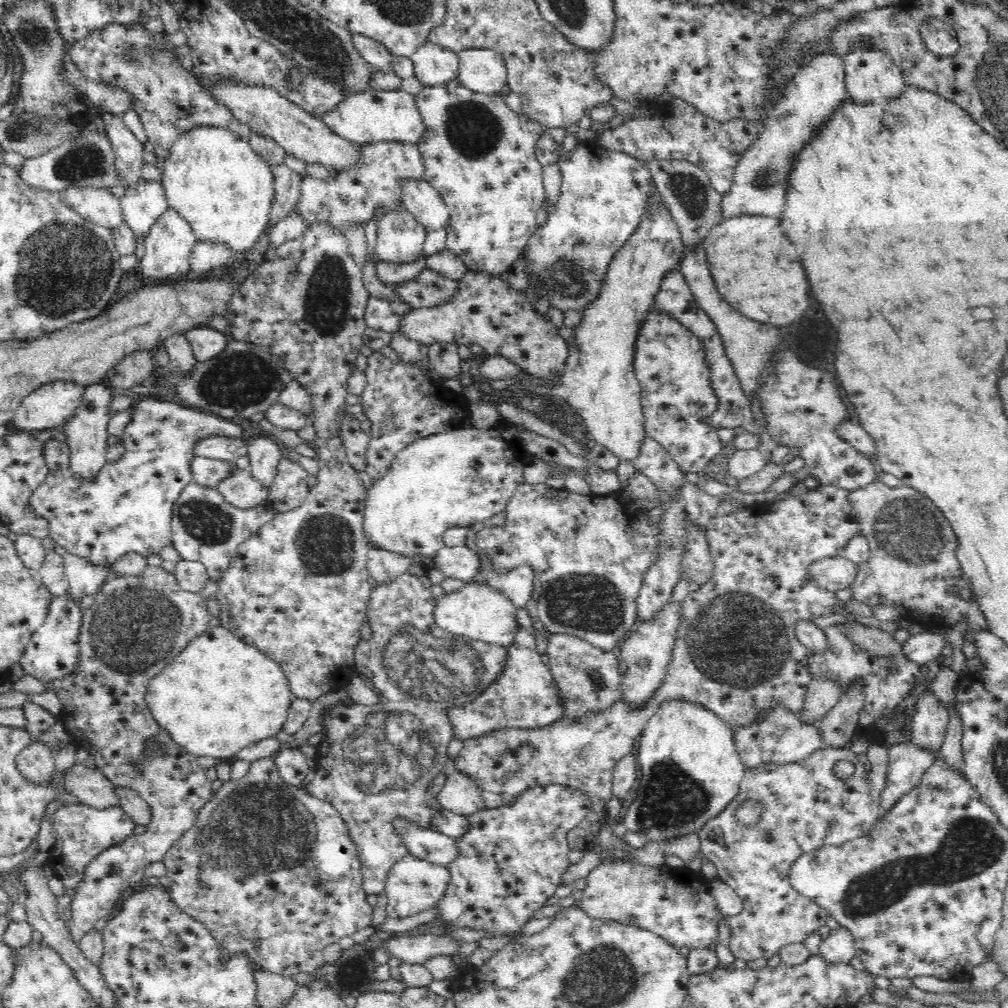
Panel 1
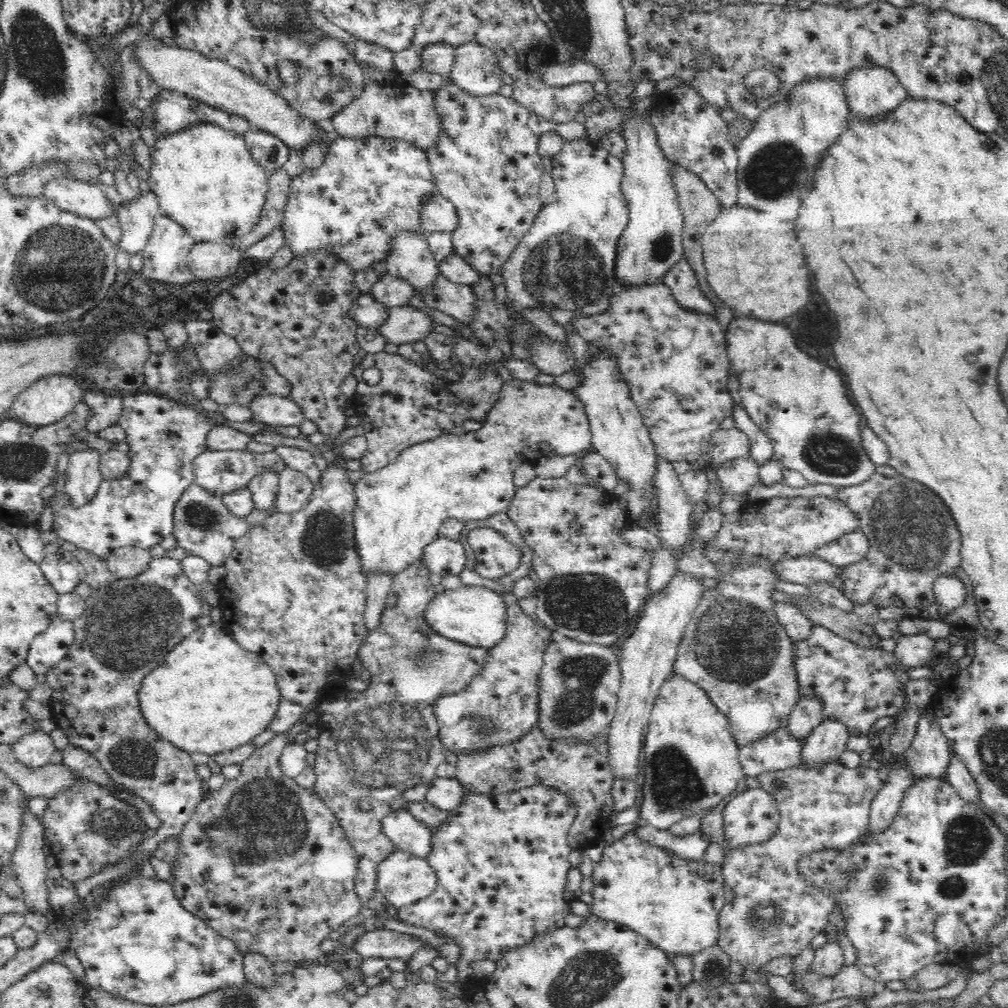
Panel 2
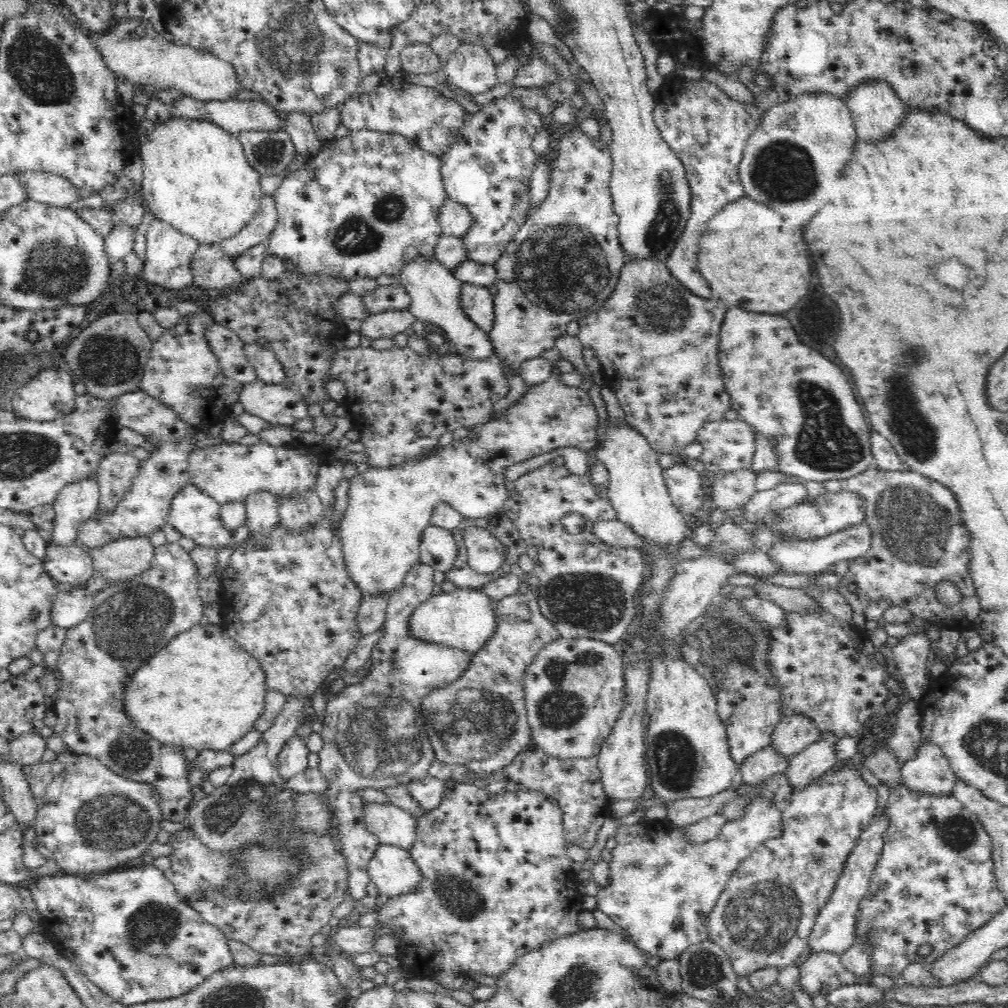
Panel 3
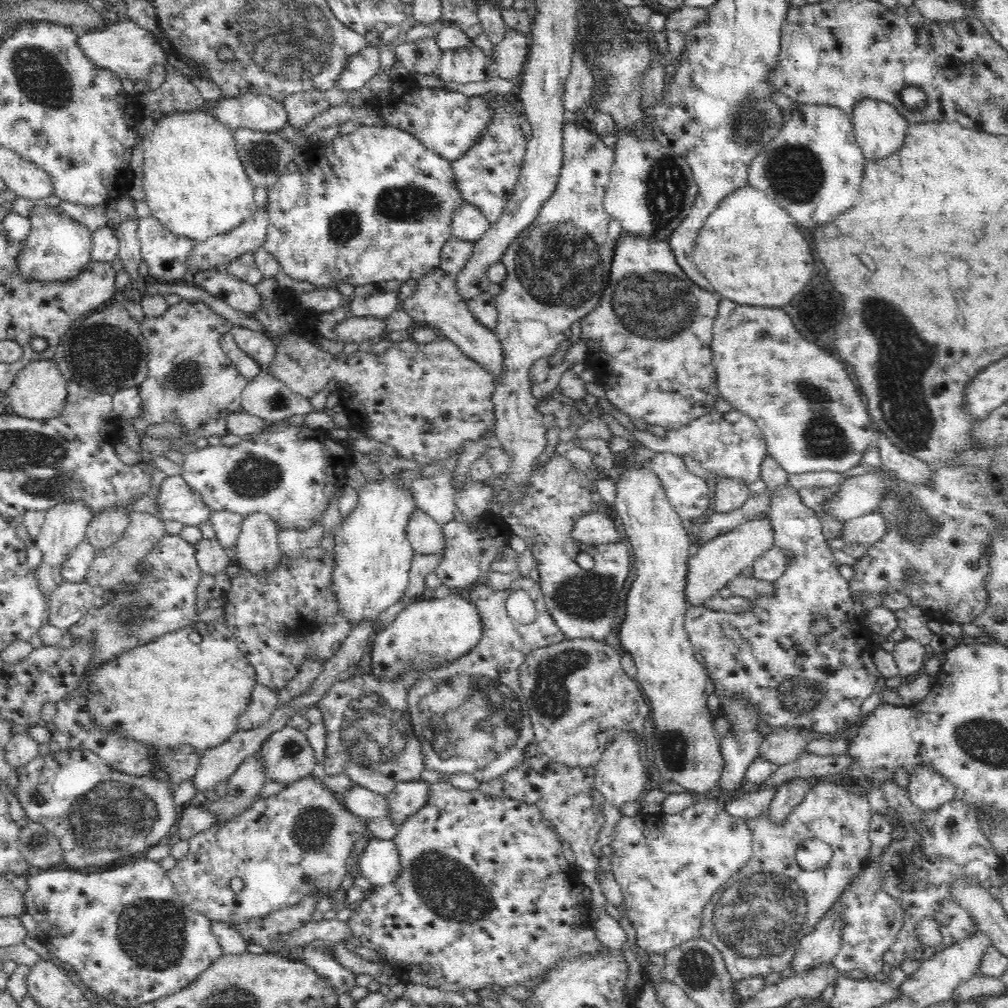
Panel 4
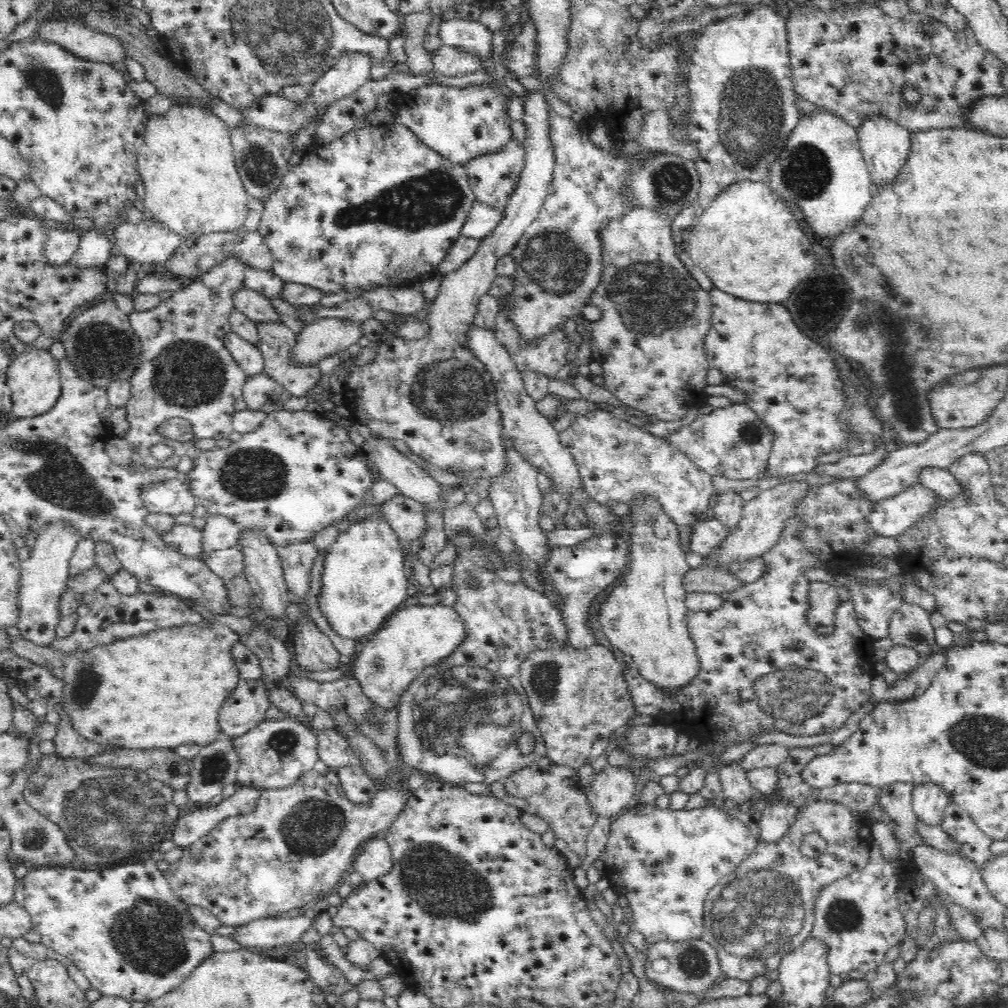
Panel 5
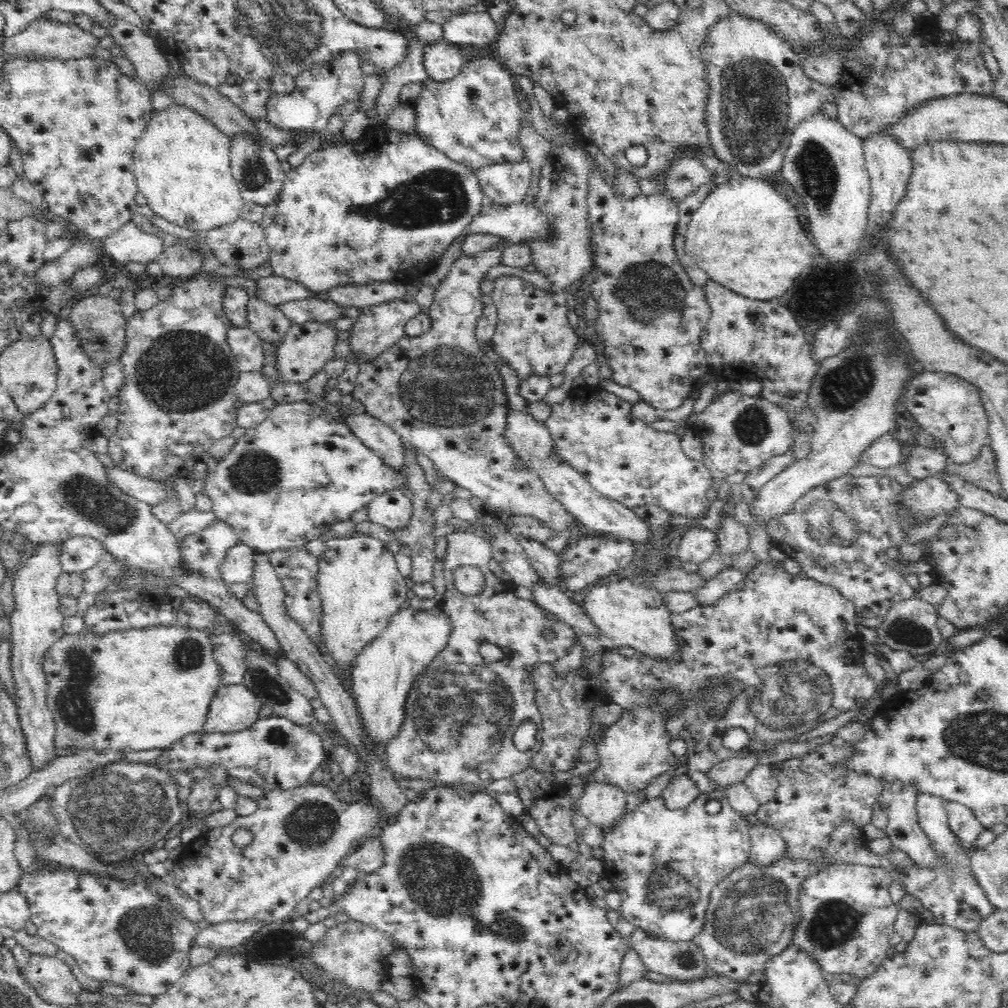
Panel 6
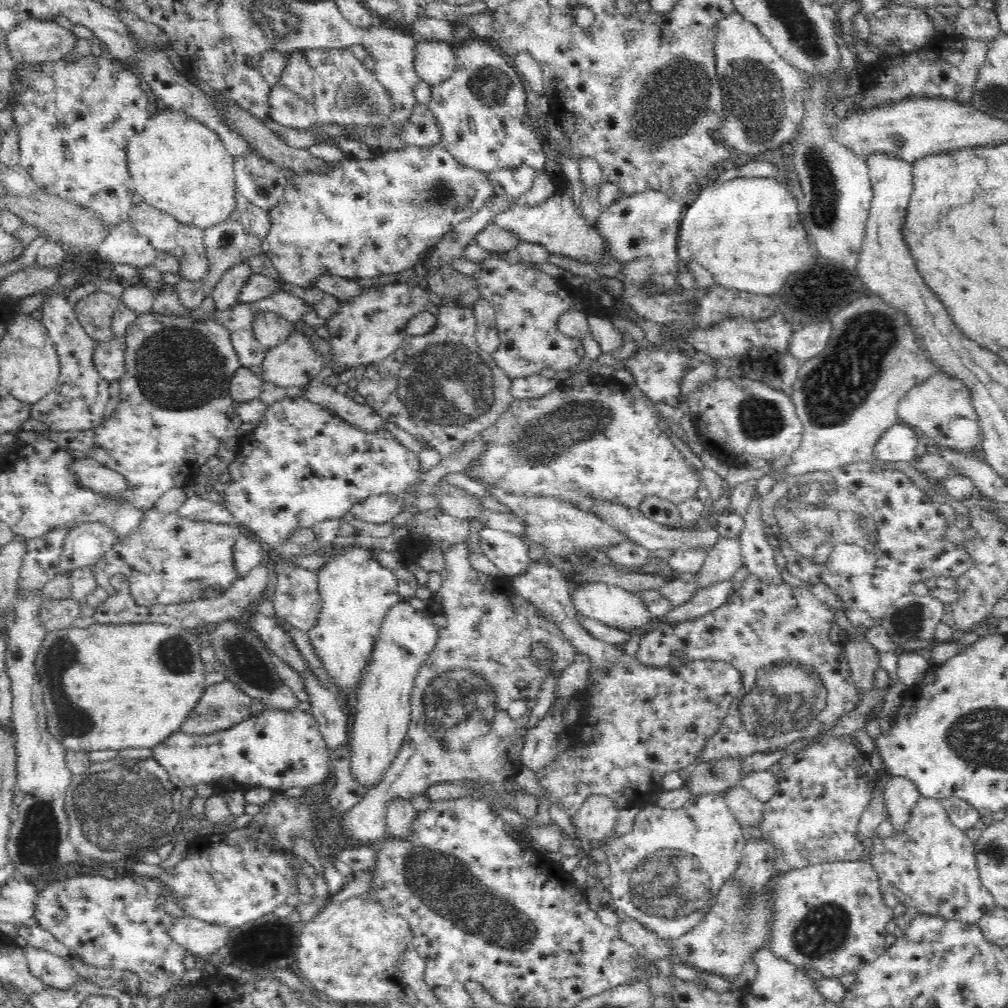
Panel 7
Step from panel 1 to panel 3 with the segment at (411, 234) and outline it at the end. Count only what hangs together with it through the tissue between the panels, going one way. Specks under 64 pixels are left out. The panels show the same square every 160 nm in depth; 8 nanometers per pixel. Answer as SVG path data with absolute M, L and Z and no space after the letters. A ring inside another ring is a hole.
M418 258L406 266L396 279L410 295L411 301L407 311L413 314L416 321L440 326L446 338L450 340L451 351L472 360L486 360L496 353L489 333L478 327L462 309L461 290L465 282L456 278L451 269L442 266L435 258Z

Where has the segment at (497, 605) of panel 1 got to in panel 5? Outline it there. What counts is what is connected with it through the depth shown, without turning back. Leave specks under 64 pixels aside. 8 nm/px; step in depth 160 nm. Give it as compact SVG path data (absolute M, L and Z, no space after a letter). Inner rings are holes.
M409 603L393 613L372 638L364 641L349 675L361 686L374 707L390 711L397 709L402 694L418 673L428 666L438 665L458 648L463 640L463 623L452 607L436 604L422 606Z

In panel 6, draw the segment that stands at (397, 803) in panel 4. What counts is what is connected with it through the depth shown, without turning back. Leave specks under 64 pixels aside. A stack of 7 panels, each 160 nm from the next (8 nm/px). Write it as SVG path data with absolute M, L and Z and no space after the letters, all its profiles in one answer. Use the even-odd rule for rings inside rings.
M311 780L302 786L298 786L297 789L274 791L264 790L264 792L256 799L256 802L257 809L254 814L250 814L250 816L238 815L238 817L231 824L207 831L197 839L194 839L191 843L185 845L182 850L182 854L177 858L172 868L163 877L166 882L176 885L176 887L178 887L178 889L180 889L180 891L182 891L185 895L198 901L198 904L201 906L203 920L206 920L206 922L210 922L212 924L228 921L254 921L270 923L284 920L284 918L288 915L294 916L294 907L303 899L306 899L308 894L314 888L320 888L336 867L344 863L345 858L350 854L350 848L355 846L355 842L360 842L371 834L376 834L376 832L378 832L381 828L380 815L371 803L364 804L363 802L345 802L344 800L340 800L333 793L332 789L330 789L330 785L328 788L328 785L326 786L322 784L321 781L319 783L312 783ZM237 828L245 828L246 830L250 830L250 832L252 832L253 840L250 844L242 846L242 848L234 844L232 841L232 834L234 834L234 831Z

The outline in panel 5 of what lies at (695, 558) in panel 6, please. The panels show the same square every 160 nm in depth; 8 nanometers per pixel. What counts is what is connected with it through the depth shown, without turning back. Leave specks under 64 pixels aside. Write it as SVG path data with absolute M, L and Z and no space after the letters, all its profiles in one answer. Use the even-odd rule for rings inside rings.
M707 516L693 526L689 551L707 558L710 552L715 547L718 547L726 537L726 530L722 523L715 518Z

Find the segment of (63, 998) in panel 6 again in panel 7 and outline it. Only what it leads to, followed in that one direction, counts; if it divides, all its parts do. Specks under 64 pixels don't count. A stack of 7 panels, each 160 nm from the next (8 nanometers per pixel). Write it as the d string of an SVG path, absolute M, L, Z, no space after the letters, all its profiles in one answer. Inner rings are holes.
M24 946L23 951L30 969L36 978L58 989L72 986L79 974L70 964L70 961L35 946Z

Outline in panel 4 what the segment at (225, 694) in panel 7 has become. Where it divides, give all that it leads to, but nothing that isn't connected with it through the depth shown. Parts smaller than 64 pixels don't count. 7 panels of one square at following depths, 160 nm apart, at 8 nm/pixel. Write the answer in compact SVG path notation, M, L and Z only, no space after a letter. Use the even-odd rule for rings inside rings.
M256 681L250 691L250 700L247 702L246 710L239 714L236 720L237 730L252 730L266 725L274 710L279 706L278 696L277 691Z

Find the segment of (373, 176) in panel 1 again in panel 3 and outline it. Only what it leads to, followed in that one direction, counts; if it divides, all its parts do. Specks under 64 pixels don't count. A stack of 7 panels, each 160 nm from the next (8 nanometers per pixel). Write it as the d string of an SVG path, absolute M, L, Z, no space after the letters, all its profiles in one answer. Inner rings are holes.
M376 130L350 131L345 138L334 139L323 144L320 154L310 160L306 159L303 169L286 173L282 182L279 183L273 194L276 210L278 211L278 222L272 230L271 236L267 239L267 252L281 258L288 272L301 274L303 277L330 277L336 280L344 278L349 281L358 276L360 278L378 278L388 274L388 276L397 278L402 274L402 270L414 260L418 260L418 258L432 260L432 258L435 258L436 247L443 236L440 212L442 206L445 206L446 200L449 199L442 177L439 156L427 152L412 140L400 134L382 133Z

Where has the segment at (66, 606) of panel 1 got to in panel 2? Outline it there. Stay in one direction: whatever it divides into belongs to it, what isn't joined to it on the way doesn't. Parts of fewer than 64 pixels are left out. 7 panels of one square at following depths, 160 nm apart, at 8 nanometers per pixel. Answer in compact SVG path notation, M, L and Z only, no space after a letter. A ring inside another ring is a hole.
M57 617L48 630L38 634L29 649L26 663L36 673L47 674L74 644L73 624Z

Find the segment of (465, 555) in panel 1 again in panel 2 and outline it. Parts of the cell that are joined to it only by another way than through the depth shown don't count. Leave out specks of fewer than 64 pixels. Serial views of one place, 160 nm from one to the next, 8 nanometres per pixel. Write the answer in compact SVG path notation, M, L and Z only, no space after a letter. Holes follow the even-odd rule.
M438 533L424 549L423 563L430 573L440 576L460 575L466 562L465 549L461 542Z

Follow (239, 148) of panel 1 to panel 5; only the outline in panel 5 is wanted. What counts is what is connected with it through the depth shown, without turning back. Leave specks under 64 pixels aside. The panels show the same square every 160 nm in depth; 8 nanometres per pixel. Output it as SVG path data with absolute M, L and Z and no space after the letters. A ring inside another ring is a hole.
M173 105L167 114L164 115L152 115L148 118L146 133L144 135L144 146L139 152L137 158L137 168L140 178L142 178L142 184L145 188L145 196L143 203L145 209L149 210L153 215L152 218L158 222L162 222L167 228L170 228L174 233L182 236L183 238L190 235L202 235L216 232L234 233L239 230L243 230L245 227L245 218L248 210L248 203L250 197L243 187L240 175L236 169L234 151L231 145L230 129L228 126L218 117L210 111L192 107L189 105Z

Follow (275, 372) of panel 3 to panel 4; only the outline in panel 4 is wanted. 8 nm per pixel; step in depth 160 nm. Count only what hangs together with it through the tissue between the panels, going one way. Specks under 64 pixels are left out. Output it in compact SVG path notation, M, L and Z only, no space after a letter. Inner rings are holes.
M233 325L229 330L234 335L238 346L250 357L258 361L261 370L267 372L267 366L274 356L274 343L262 331L255 331L243 326Z

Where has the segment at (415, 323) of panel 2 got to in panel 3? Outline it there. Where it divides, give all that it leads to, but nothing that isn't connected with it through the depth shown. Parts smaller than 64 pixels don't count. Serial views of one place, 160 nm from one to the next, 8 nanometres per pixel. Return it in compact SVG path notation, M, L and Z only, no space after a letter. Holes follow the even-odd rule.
M407 310L382 311L368 315L359 330L360 336L374 340L376 338L393 338L395 334L412 328L415 322L413 314Z

